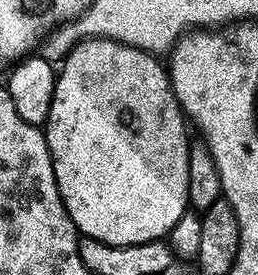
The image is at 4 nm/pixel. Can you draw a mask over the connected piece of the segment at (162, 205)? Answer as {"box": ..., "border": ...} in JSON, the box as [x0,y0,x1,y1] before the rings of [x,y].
{"box":[42,37,189,245],"border":[[[89,37],[76,44],[69,55],[59,64],[54,85],[54,97],[50,101],[48,122],[43,124],[42,130],[50,149],[58,193],[66,205],[66,213],[70,213],[77,232],[81,236],[97,239],[110,245],[155,243],[163,240],[174,224],[186,214],[188,207],[189,128],[186,126],[186,116],[183,109],[180,108],[180,102],[172,92],[172,82],[168,79],[165,64],[161,60],[159,63],[156,59],[159,58],[155,54],[140,51],[137,47],[131,47],[129,43],[118,43],[115,39]]]}

